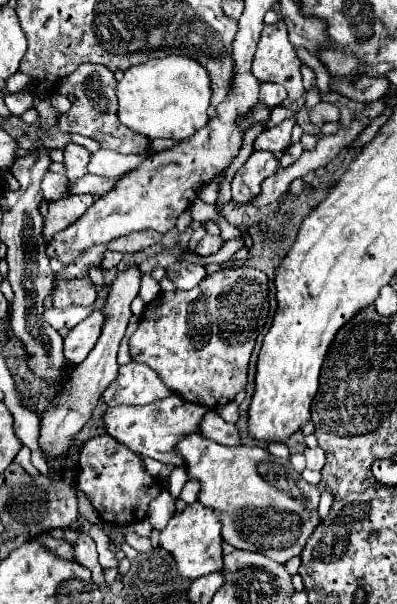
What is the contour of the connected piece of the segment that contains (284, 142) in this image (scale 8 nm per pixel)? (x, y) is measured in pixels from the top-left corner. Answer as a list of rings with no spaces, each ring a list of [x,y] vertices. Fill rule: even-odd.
[[[294,110],[294,116],[286,118],[284,122],[280,122],[278,126],[270,128],[270,130],[264,130],[256,142],[254,142],[254,150],[268,150],[268,152],[284,152],[288,150],[290,146],[290,134],[292,134],[292,128],[296,124],[296,118],[298,118],[298,112],[300,110]]]

